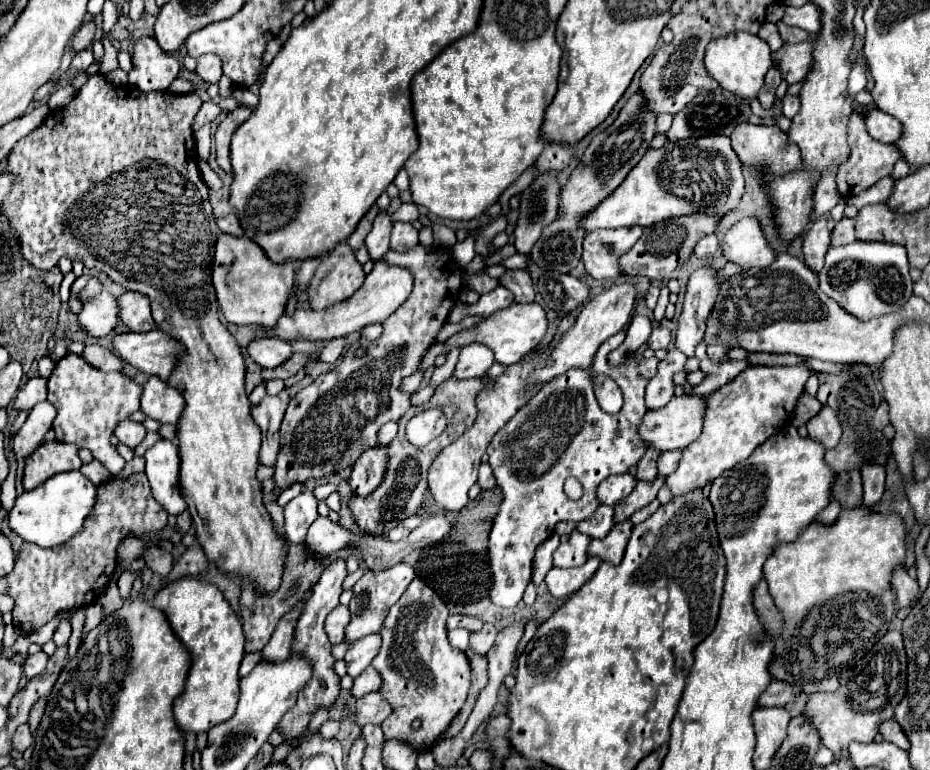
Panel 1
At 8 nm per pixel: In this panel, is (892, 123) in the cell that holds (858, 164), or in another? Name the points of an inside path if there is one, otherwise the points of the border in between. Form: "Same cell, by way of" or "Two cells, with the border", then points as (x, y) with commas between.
Two cells, with the border (864, 114), (865, 123), (869, 135), (872, 136), (872, 138), (875, 138), (876, 140), (883, 142), (884, 144), (896, 143)

